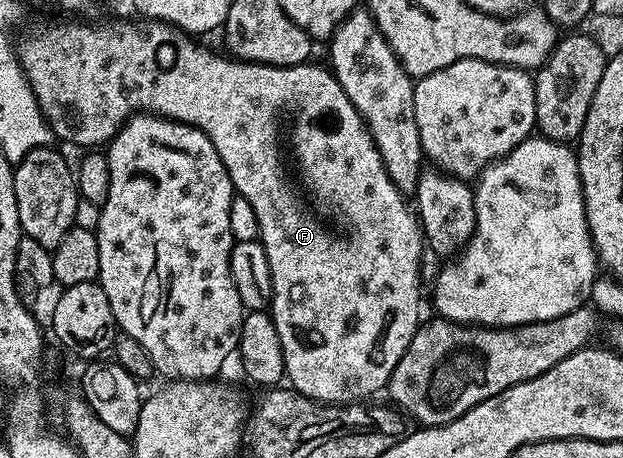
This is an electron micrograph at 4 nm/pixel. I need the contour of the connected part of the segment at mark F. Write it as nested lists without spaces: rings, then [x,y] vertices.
[[[55,20],[52,26],[43,26],[36,34],[31,34],[22,43],[18,43],[17,51],[19,62],[23,66],[24,73],[27,74],[28,80],[31,82],[32,90],[36,96],[36,102],[40,106],[40,110],[52,133],[56,139],[64,138],[67,142],[72,142],[75,146],[87,146],[83,148],[99,148],[111,141],[115,134],[123,127],[123,123],[133,114],[141,114],[150,112],[157,114],[161,118],[169,118],[176,122],[186,122],[188,126],[196,126],[198,130],[205,136],[209,136],[209,140],[213,144],[213,148],[217,148],[217,156],[221,156],[221,164],[225,164],[225,168],[229,172],[229,180],[231,181],[234,193],[238,197],[249,200],[253,212],[257,212],[257,224],[259,225],[259,237],[257,241],[265,248],[265,256],[269,260],[269,270],[271,272],[271,301],[269,303],[269,313],[273,324],[277,324],[277,336],[281,336],[281,352],[285,356],[285,368],[287,369],[285,378],[289,383],[290,389],[296,390],[298,394],[303,394],[307,398],[311,398],[315,402],[324,404],[351,404],[356,400],[367,400],[370,394],[375,394],[386,387],[389,376],[393,372],[393,368],[397,368],[397,360],[401,360],[401,356],[405,356],[405,348],[409,348],[409,340],[413,340],[413,336],[418,332],[421,325],[421,317],[419,318],[419,265],[423,262],[423,250],[425,254],[425,239],[423,236],[423,228],[419,225],[416,211],[413,209],[412,203],[405,199],[404,191],[397,188],[397,184],[393,184],[393,180],[389,176],[389,172],[383,163],[381,152],[377,152],[375,141],[371,138],[371,133],[367,131],[366,124],[363,123],[363,117],[360,116],[359,110],[353,106],[353,100],[349,100],[349,96],[345,96],[345,88],[341,88],[341,84],[335,79],[335,75],[331,73],[326,65],[311,66],[312,64],[304,64],[301,66],[268,66],[265,62],[244,62],[236,60],[234,57],[226,56],[222,58],[219,54],[214,54],[211,50],[202,50],[198,46],[196,39],[188,33],[184,33],[178,28],[165,21],[139,20],[134,26],[131,22],[99,22],[96,26],[78,26],[75,20]]]

